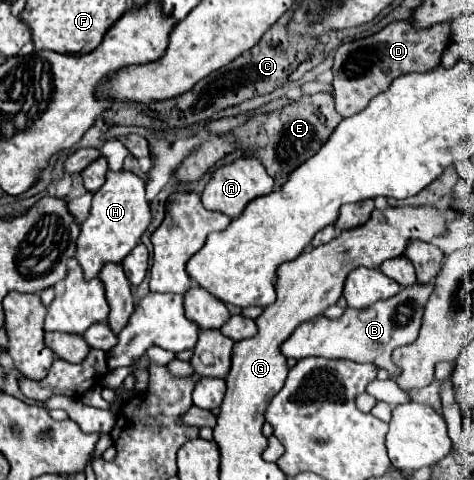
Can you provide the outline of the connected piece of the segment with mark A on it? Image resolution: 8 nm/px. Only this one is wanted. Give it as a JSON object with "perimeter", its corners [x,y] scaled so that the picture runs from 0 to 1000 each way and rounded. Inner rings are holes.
{"perimeter":[[[504,327],[462,352],[449,356],[445,365],[445,377],[432,385],[428,402],[424,402],[424,415],[428,415],[428,427],[437,435],[449,435],[449,440],[470,440],[479,448],[487,448],[492,456],[508,448],[508,440],[517,435],[517,427],[546,410],[546,406],[563,406],[576,398],[576,369],[568,369],[559,344],[551,340],[551,331],[542,327]]]}

